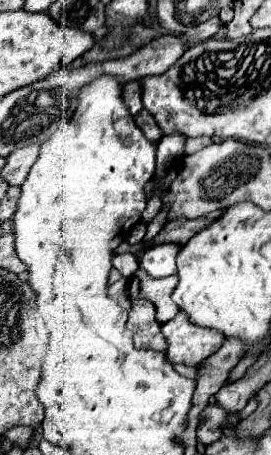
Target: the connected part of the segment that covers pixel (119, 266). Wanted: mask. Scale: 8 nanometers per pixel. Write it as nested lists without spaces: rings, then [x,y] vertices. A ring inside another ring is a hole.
[[[113,257],[113,267],[115,267],[117,271],[121,271],[123,277],[131,277],[131,275],[135,275],[135,271],[139,269],[137,257]]]

